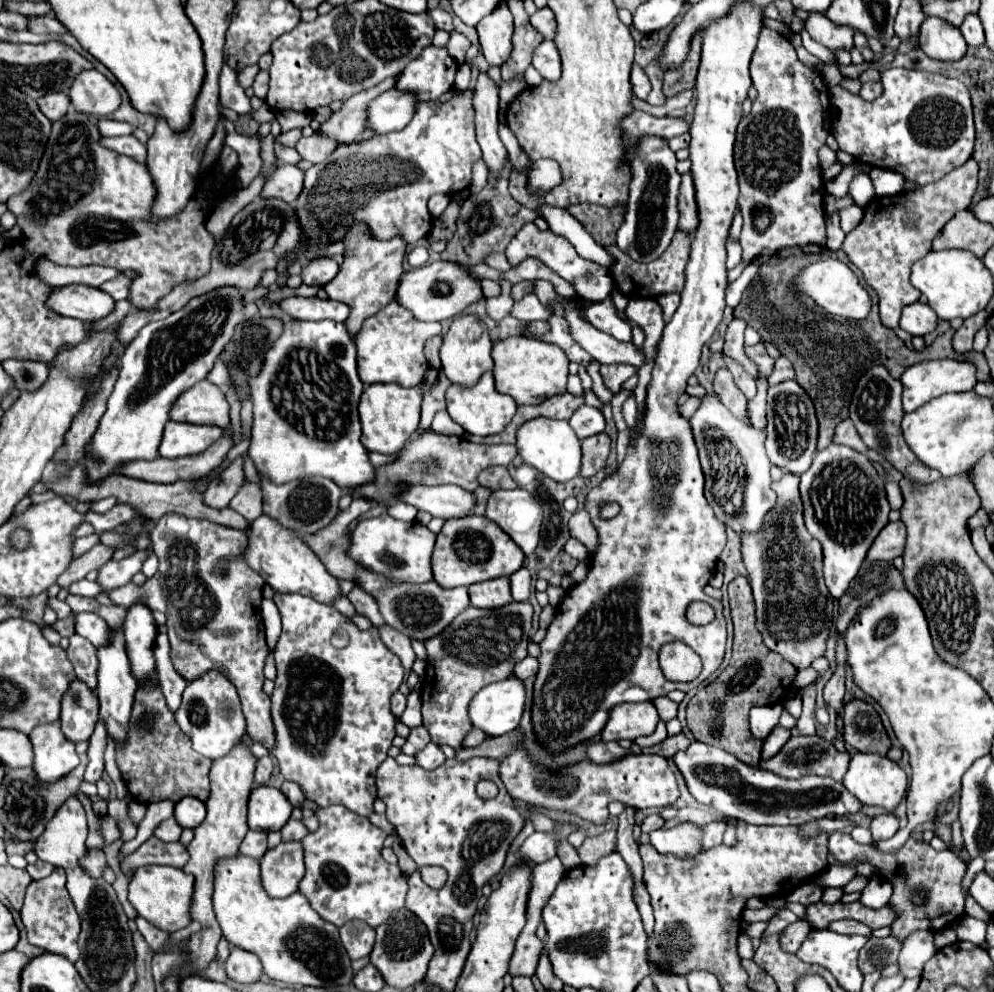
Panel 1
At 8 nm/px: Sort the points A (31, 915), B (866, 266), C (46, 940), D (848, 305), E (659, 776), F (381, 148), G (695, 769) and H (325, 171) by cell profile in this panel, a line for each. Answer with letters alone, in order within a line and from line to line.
A C
B
D
E
F H
G

